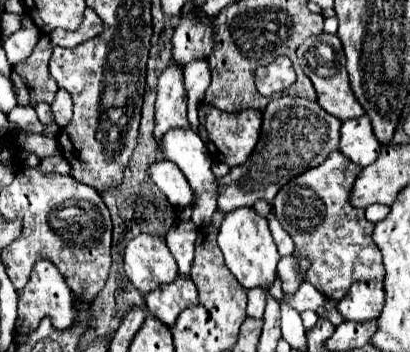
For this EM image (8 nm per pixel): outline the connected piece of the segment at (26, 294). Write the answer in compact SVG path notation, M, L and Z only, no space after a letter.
M38 261L32 275L30 275L30 283L22 291L18 291L16 333L20 333L20 335L32 333L44 317L50 317L52 325L58 331L70 329L76 323L76 317L78 317L78 307L76 307L74 293L68 287L66 279L60 275L60 271L50 261Z

